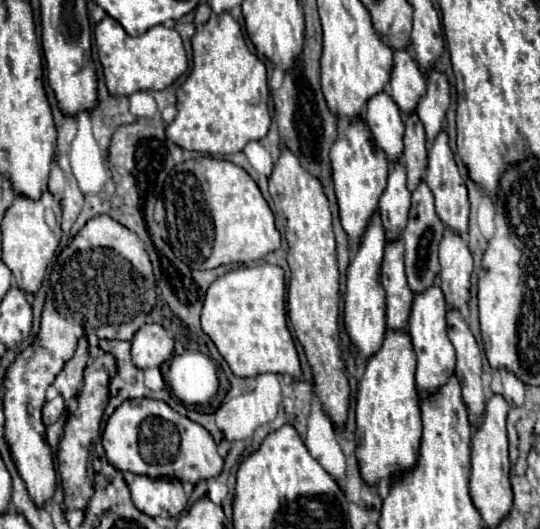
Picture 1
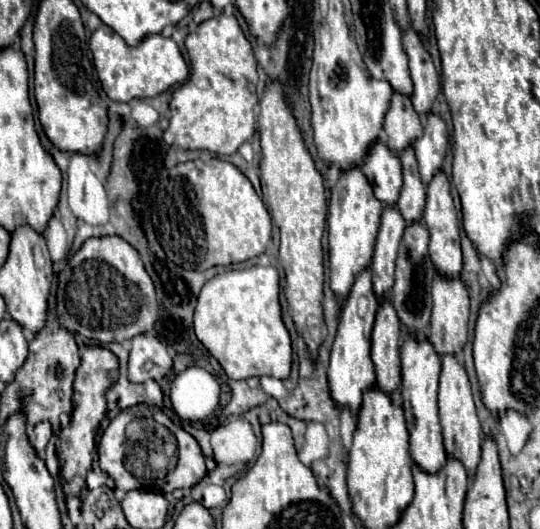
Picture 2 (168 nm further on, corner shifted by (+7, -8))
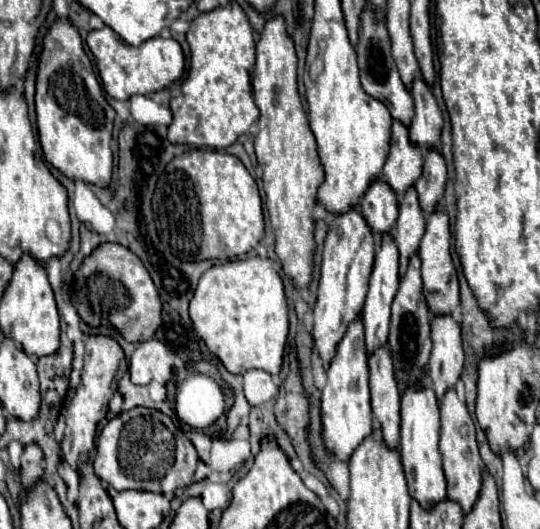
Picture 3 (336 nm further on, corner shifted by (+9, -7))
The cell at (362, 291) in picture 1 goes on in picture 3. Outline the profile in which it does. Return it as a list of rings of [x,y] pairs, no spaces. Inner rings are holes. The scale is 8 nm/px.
[[[361,316],[353,320],[347,328],[347,334],[337,344],[335,356],[327,370],[327,384],[321,394],[321,422],[323,422],[323,440],[327,450],[331,450],[339,460],[349,460],[359,442],[373,430],[371,414],[371,396],[369,396],[369,368],[367,368],[367,348],[363,336]]]

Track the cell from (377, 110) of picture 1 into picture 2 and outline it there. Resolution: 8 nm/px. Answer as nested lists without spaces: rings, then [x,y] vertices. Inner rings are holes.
[[[379,141],[369,149],[361,169],[367,181],[371,183],[375,197],[387,207],[395,205],[403,185],[399,157],[395,157],[389,151],[389,147],[383,141]]]

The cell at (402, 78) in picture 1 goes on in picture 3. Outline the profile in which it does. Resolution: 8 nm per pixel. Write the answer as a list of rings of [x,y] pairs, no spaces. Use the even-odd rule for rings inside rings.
[[[393,120],[391,148],[381,178],[389,182],[397,194],[403,194],[409,186],[415,184],[417,176],[421,174],[421,164],[423,164],[423,148],[411,142],[405,124]]]

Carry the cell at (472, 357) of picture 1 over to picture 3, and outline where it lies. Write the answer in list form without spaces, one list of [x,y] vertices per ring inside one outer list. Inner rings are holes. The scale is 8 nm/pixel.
[[[449,388],[441,398],[441,440],[439,450],[443,454],[443,470],[447,478],[447,496],[461,504],[463,512],[469,512],[479,496],[483,480],[483,462],[477,450],[475,424],[467,410],[467,404],[457,398],[455,388]]]

